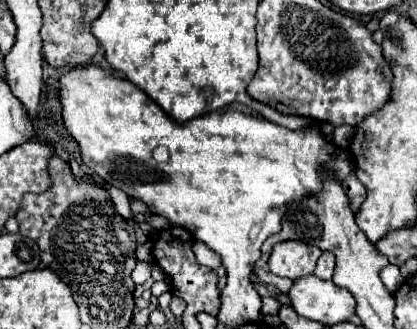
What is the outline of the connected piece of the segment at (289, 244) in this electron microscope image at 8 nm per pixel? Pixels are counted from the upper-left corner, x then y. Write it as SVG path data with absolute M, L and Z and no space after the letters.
M297 240L279 242L273 246L273 252L269 256L269 270L275 276L297 280L313 274L319 256L321 250L317 246Z

